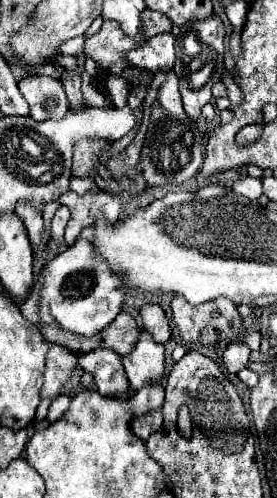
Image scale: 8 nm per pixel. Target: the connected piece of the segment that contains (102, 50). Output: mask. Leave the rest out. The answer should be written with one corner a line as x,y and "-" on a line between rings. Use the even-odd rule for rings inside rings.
104,21
102,29
84,43
86,57
92,57
100,69
94,81
102,83
108,75
124,75
124,71
132,67
128,65
126,55
134,47
138,47
138,43
132,41
116,21

